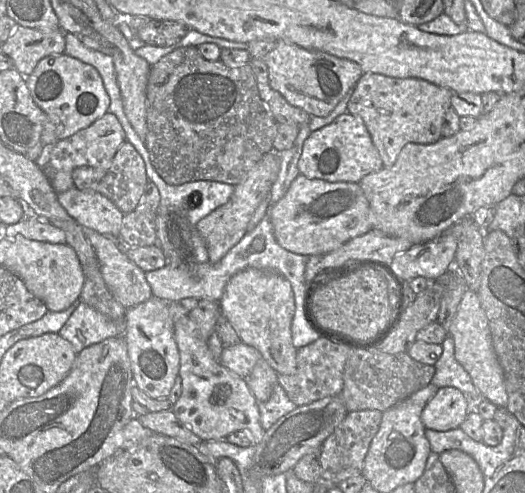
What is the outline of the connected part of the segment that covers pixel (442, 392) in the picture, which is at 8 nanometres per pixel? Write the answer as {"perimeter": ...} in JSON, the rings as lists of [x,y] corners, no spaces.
{"perimeter":[[[439,388],[424,407],[421,420],[427,429],[446,432],[460,428],[468,413],[470,401],[457,388]]]}

